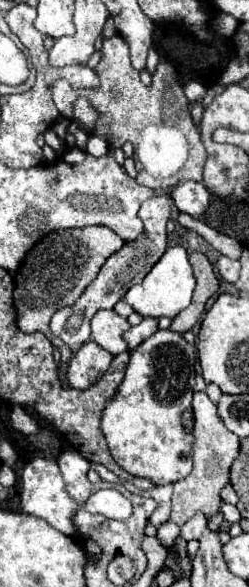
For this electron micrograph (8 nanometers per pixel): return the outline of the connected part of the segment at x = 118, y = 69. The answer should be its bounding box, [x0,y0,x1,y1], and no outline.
[53,35,207,191]

